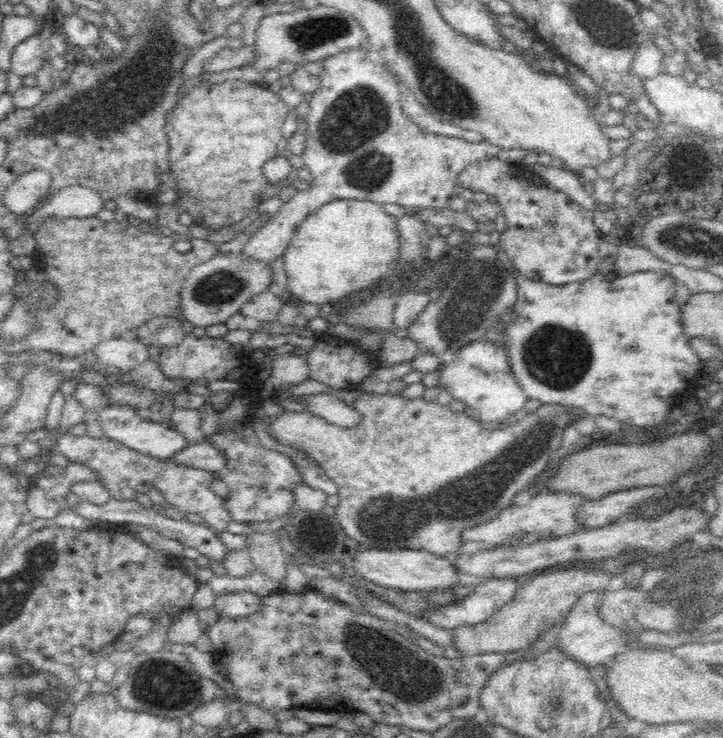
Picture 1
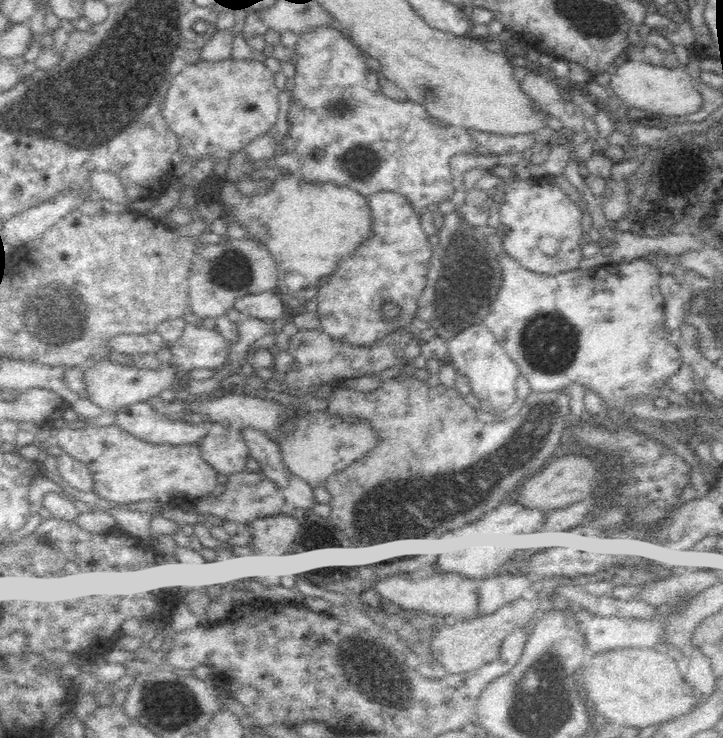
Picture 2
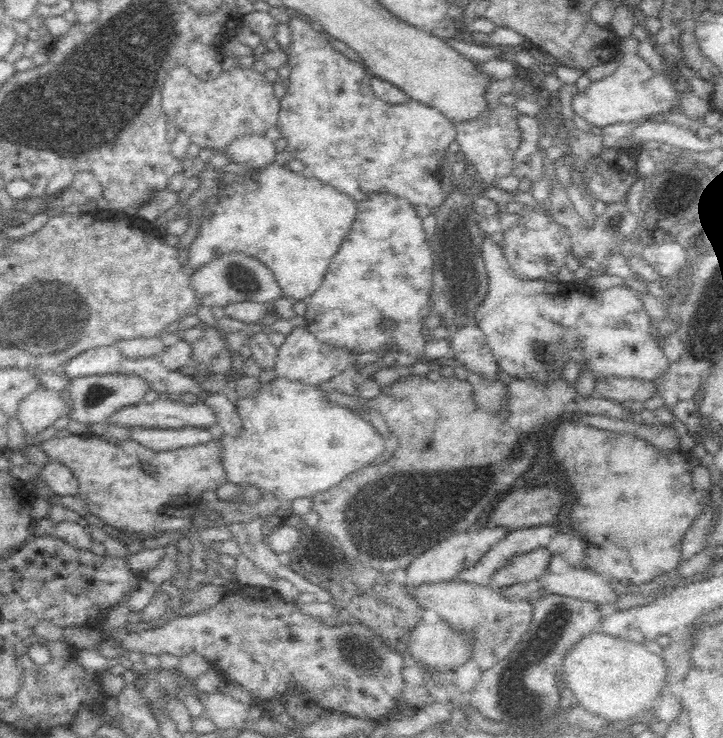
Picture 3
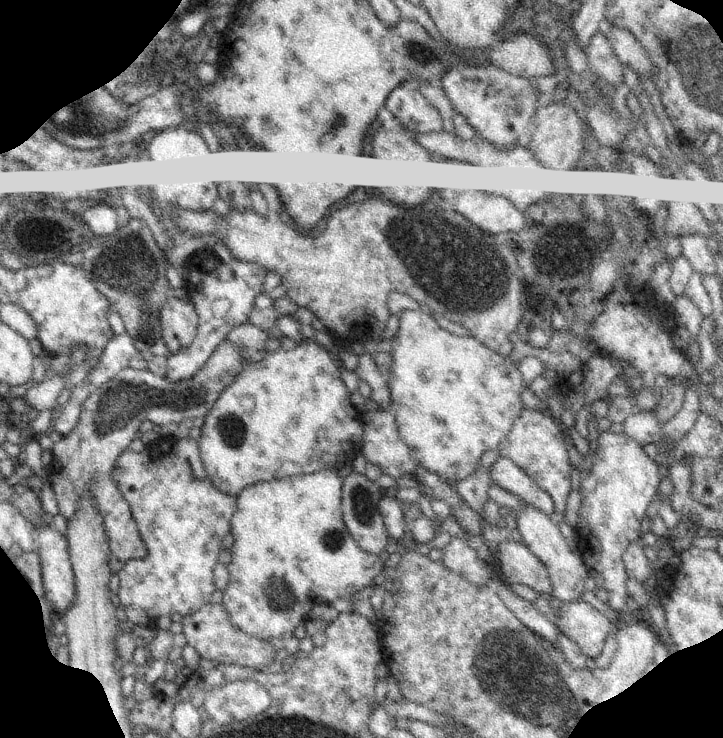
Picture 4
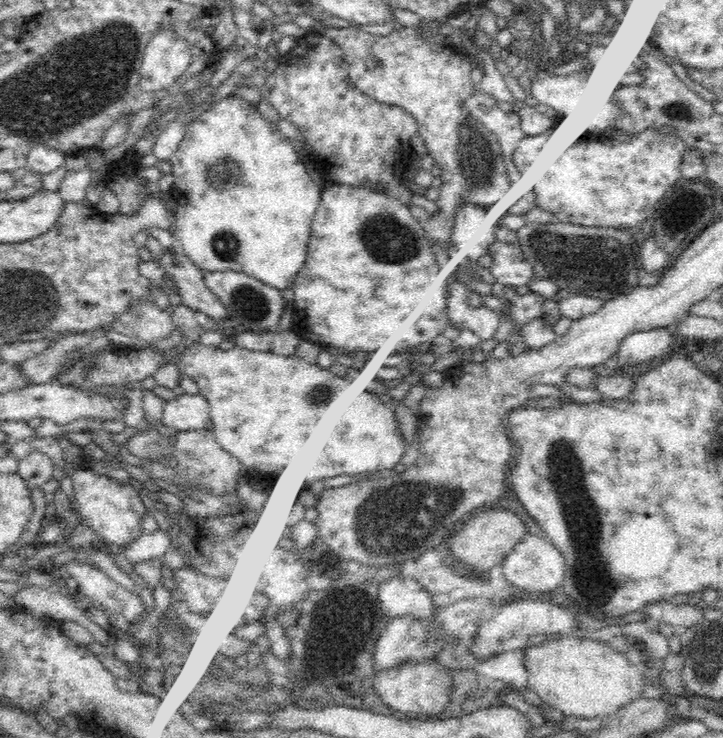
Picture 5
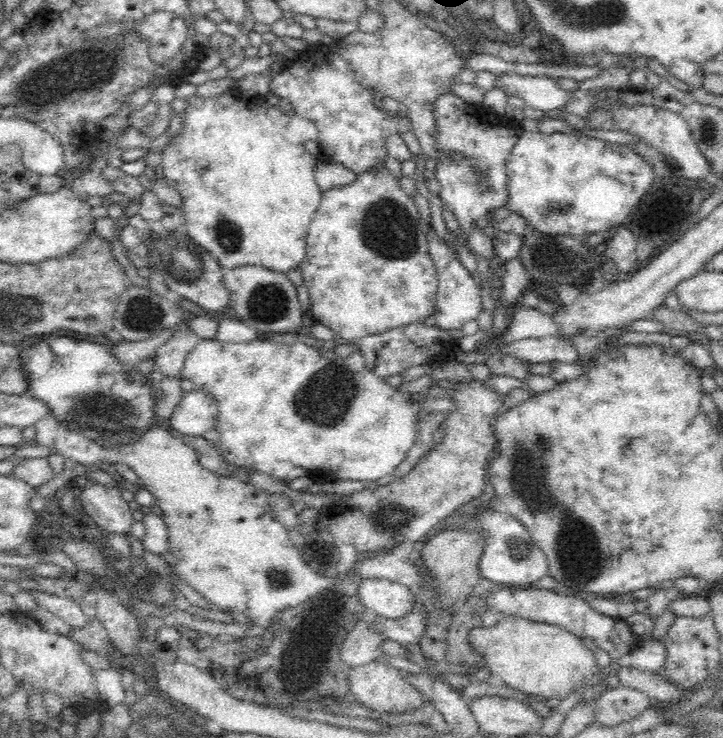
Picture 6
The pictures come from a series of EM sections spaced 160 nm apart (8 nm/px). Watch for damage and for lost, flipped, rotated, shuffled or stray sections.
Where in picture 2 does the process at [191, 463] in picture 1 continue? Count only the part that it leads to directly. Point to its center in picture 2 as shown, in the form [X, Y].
[225, 448]

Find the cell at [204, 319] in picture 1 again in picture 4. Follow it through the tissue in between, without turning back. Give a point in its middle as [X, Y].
[363, 519]

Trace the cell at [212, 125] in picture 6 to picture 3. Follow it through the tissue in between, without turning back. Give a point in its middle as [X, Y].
[295, 225]

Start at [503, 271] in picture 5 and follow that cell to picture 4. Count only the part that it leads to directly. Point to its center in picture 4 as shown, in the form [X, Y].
[178, 320]

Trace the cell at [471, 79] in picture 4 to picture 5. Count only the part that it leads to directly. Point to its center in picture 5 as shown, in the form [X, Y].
[511, 630]

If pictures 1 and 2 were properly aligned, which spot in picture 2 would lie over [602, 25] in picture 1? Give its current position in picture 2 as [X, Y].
[599, 21]

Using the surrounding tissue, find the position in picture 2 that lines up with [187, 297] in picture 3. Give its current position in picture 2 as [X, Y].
[187, 292]

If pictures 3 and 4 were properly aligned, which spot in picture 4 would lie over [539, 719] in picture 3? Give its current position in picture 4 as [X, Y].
[535, 9]

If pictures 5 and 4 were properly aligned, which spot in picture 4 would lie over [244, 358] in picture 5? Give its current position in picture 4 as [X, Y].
[416, 469]

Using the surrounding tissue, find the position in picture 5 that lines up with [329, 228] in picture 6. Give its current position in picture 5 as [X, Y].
[318, 234]

